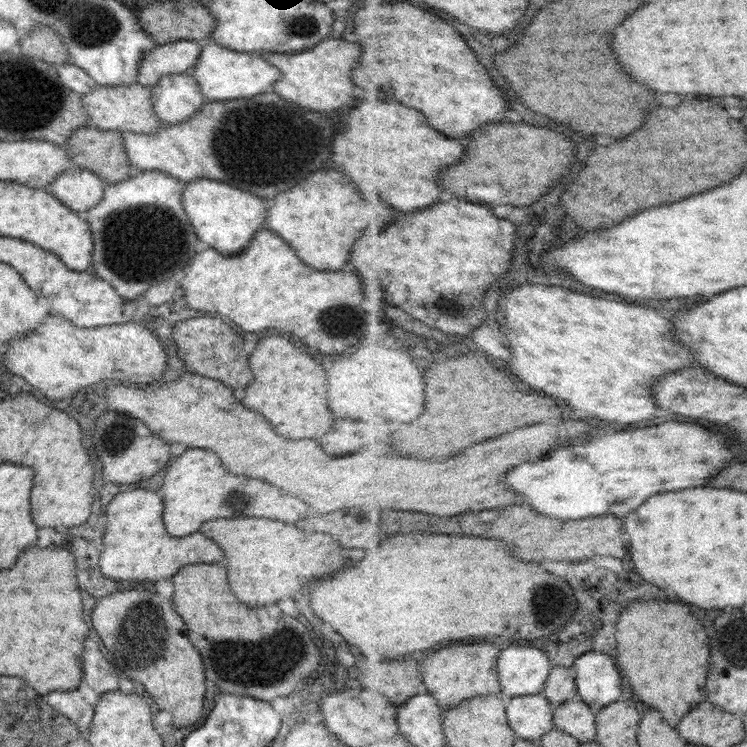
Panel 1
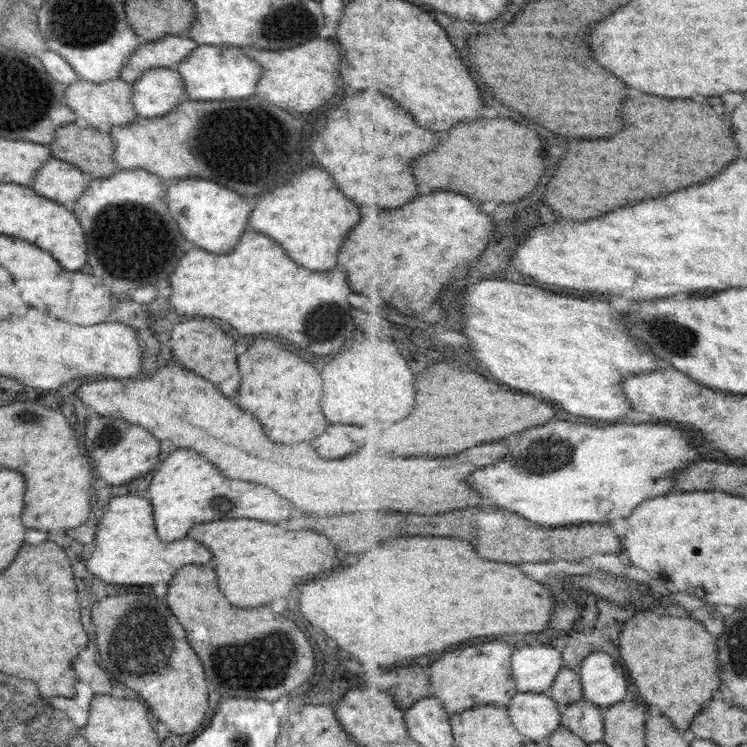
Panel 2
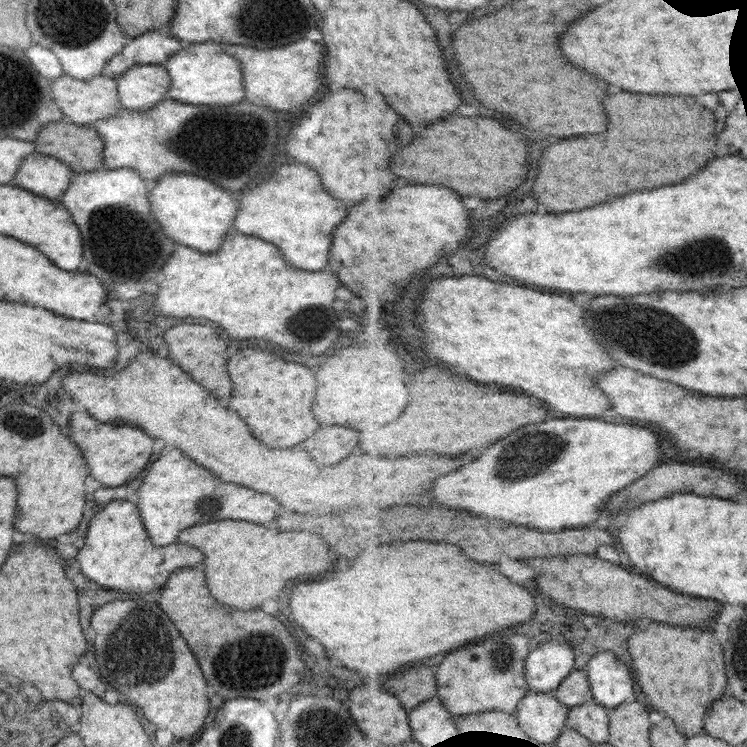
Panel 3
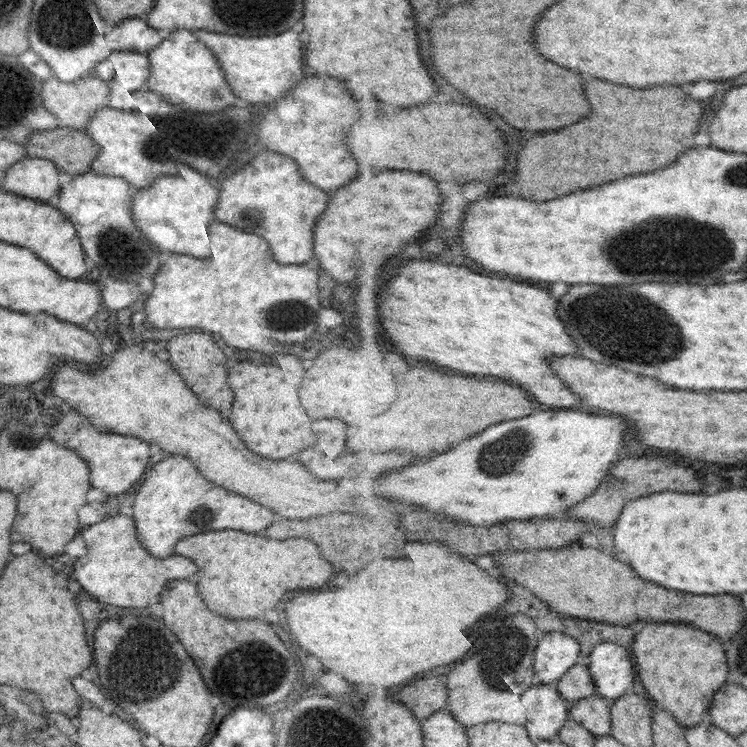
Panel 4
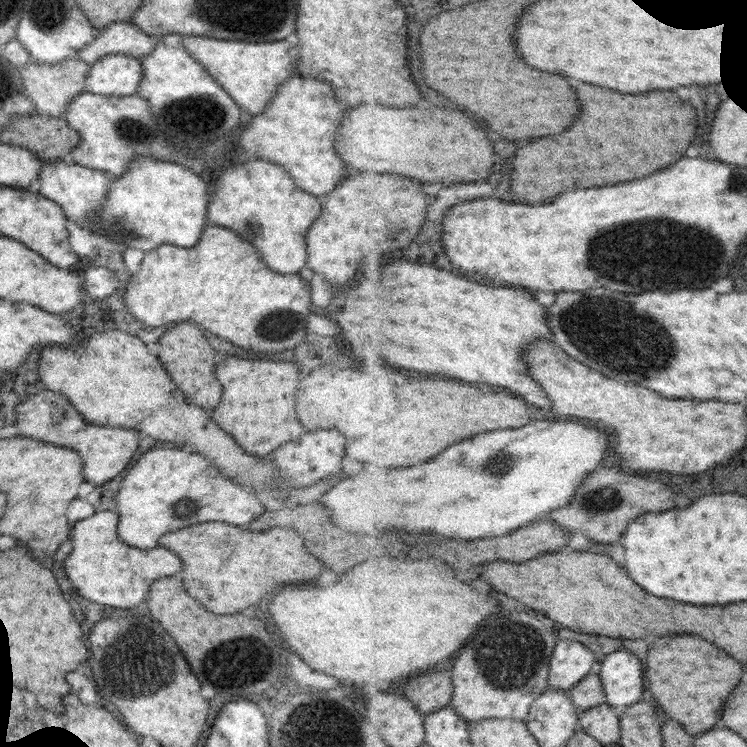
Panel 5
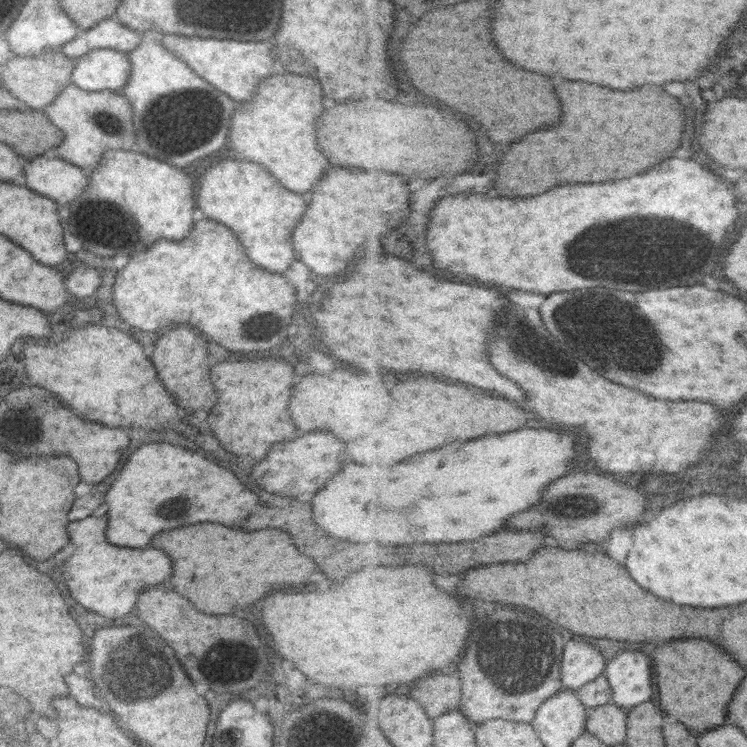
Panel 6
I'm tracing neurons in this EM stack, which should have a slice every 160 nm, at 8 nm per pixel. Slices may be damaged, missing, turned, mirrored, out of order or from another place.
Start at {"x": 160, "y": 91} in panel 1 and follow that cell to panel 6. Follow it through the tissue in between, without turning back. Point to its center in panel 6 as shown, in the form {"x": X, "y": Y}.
{"x": 100, "y": 71}

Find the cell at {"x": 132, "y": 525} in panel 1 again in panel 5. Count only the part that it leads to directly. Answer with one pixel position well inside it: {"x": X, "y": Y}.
{"x": 104, "y": 570}

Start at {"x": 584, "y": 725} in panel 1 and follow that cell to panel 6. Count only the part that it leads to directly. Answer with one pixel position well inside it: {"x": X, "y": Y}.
{"x": 609, "y": 723}

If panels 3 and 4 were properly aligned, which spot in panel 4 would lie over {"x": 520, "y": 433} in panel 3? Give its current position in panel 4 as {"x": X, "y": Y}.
{"x": 515, "y": 425}

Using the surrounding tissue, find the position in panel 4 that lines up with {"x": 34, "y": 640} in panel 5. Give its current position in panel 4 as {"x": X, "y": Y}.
{"x": 39, "y": 648}

